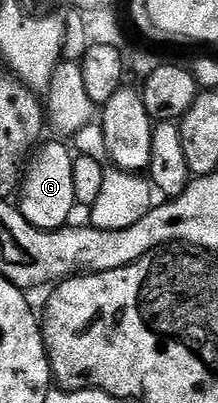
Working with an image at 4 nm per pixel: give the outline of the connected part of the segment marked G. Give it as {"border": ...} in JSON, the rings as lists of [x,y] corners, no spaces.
{"border":[[[53,139],[47,144],[40,144],[32,154],[24,180],[19,191],[19,208],[22,215],[35,228],[42,231],[55,231],[70,222],[70,215],[76,208],[75,194],[73,193],[74,154],[64,142]]]}

